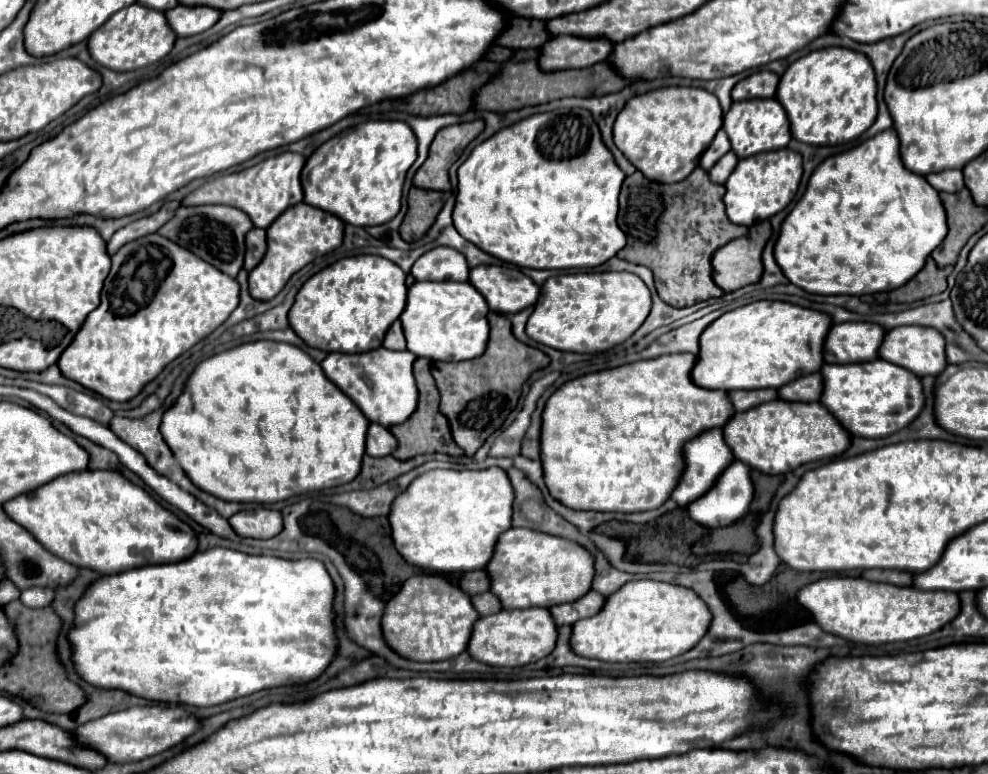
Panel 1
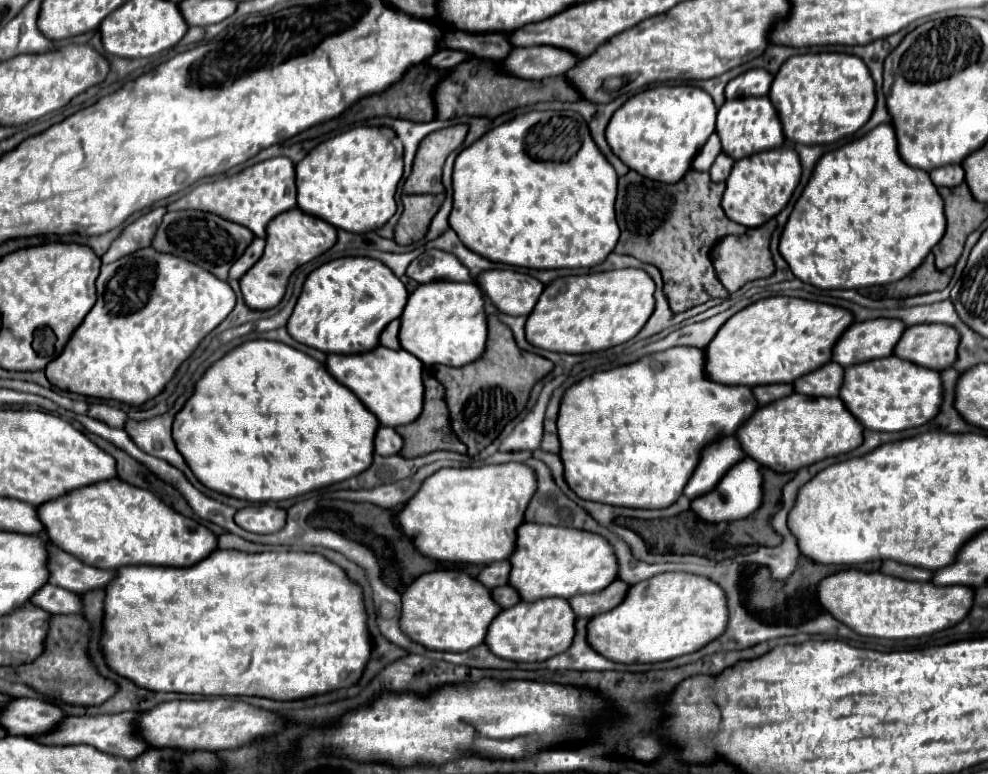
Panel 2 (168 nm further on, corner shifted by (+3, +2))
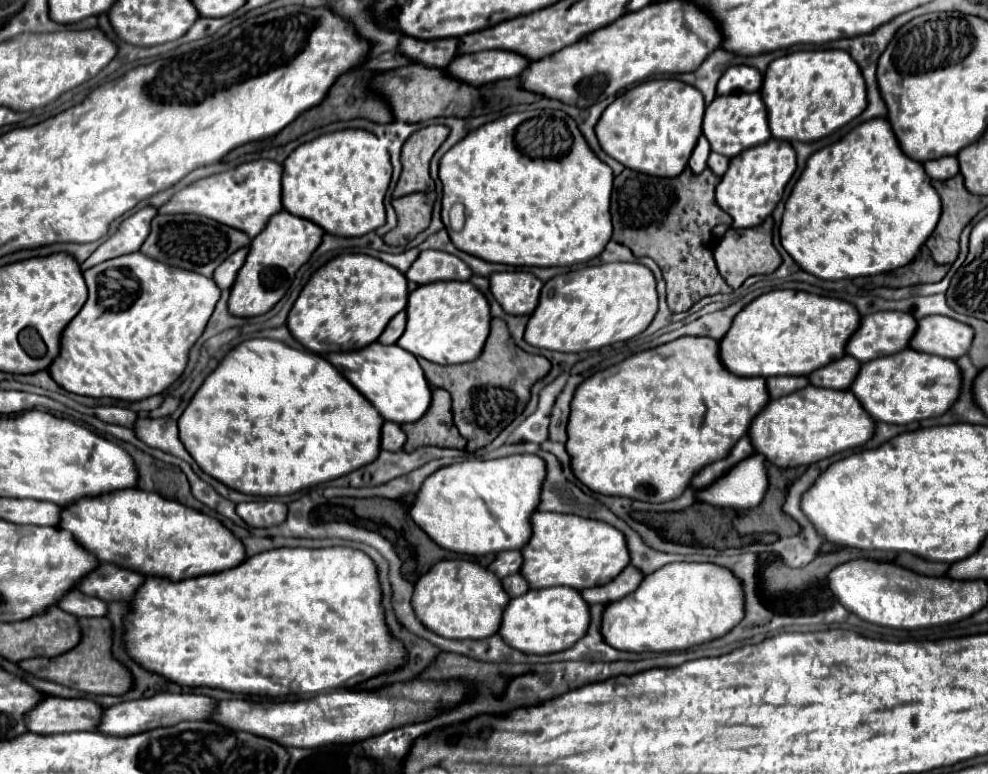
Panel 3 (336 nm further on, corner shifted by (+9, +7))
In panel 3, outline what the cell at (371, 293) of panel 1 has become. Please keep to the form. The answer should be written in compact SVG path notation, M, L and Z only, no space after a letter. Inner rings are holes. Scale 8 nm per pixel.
M339 255L313 273L289 313L287 327L291 335L313 353L327 355L333 351L357 351L379 339L385 325L407 307L407 295L405 275L391 265L385 265L381 259L369 255Z

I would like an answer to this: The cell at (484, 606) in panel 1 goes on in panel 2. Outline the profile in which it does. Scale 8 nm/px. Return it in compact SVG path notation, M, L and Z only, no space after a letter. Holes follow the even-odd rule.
M497 586L495 590L491 590L491 596L501 608L509 608L519 602L519 594L511 586Z

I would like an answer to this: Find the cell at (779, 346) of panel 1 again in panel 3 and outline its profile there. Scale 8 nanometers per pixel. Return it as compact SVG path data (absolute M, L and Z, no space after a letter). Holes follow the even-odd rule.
M795 289L769 291L755 301L751 301L741 313L737 313L729 333L721 339L721 359L723 365L735 375L743 377L775 377L775 375L809 375L815 369L829 365L845 355L845 345L857 331L861 315L857 309L841 299L811 295Z

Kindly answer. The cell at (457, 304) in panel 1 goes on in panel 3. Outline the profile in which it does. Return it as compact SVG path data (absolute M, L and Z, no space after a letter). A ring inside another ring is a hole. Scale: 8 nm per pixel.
M441 281L417 287L407 303L407 329L397 341L399 347L439 365L469 363L483 351L489 335L491 313L485 295L473 283Z

